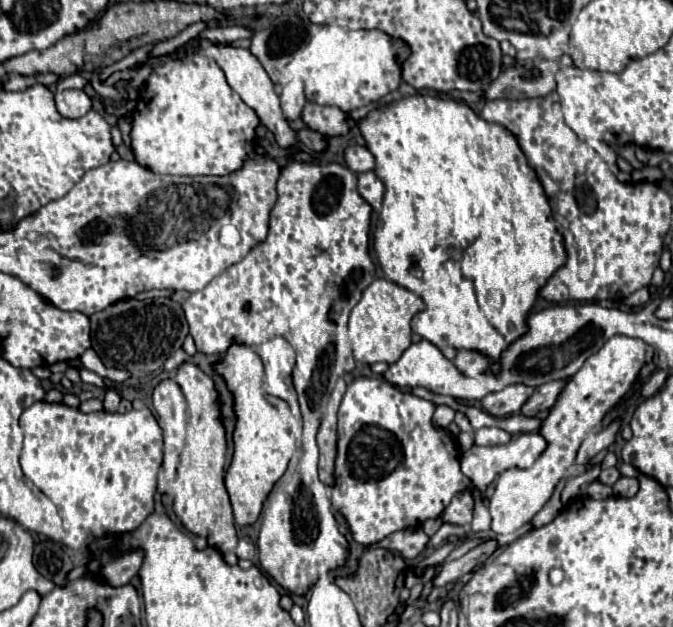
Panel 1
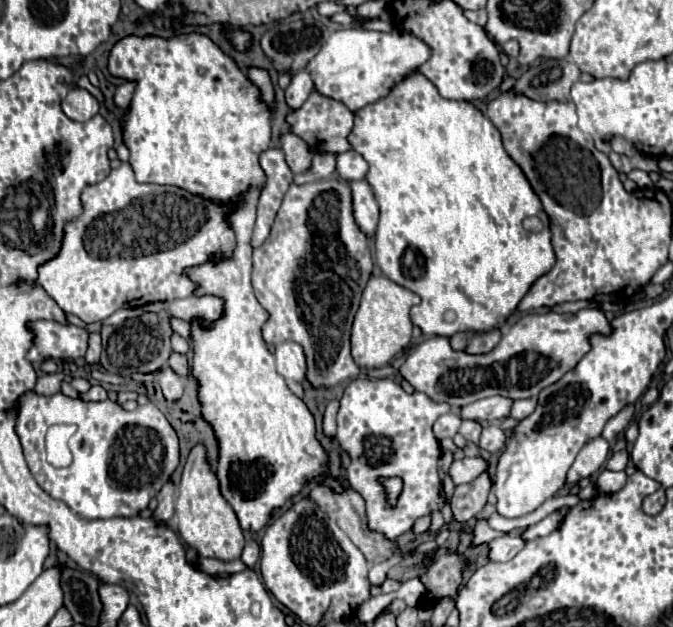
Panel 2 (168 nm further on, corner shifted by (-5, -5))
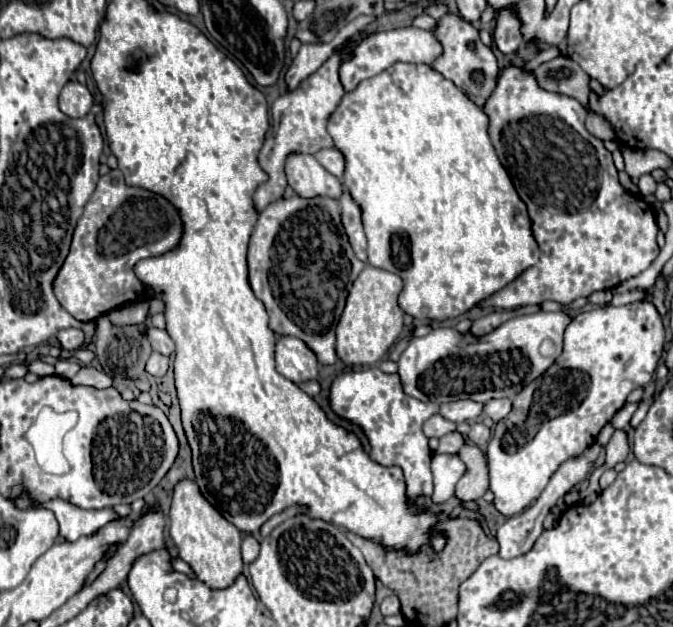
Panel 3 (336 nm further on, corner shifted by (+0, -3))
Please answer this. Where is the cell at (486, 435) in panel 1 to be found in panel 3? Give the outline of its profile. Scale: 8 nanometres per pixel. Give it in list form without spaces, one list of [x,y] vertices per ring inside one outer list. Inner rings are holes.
[[[473,423],[471,425],[471,431],[469,431],[469,441],[473,441],[477,447],[481,447],[481,449],[485,449],[485,445],[489,443],[489,437],[491,437],[491,431],[489,431],[489,427],[485,427],[483,423]]]

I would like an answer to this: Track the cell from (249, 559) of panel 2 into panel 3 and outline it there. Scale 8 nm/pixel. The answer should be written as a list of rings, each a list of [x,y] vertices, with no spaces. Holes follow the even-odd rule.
[[[245,535],[245,537],[243,537],[241,551],[243,551],[243,563],[249,565],[249,563],[255,561],[257,555],[259,555],[259,541],[257,541],[255,537],[251,537],[251,535]]]

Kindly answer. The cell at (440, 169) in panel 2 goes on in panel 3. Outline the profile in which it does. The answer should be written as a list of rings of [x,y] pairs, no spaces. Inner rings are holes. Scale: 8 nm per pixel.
[[[395,63],[377,77],[365,79],[357,85],[357,89],[347,91],[337,105],[337,109],[329,115],[327,131],[335,143],[335,147],[345,157],[345,173],[343,173],[343,185],[353,197],[353,201],[361,209],[363,229],[367,237],[367,255],[369,265],[391,271],[403,279],[403,291],[399,293],[399,307],[409,313],[415,319],[431,321],[431,319],[451,319],[465,311],[469,311],[475,303],[481,299],[493,295],[495,291],[503,289],[507,283],[511,283],[521,271],[535,265],[539,261],[539,247],[531,233],[531,221],[527,215],[525,203],[515,193],[515,187],[499,163],[495,149],[491,145],[489,133],[487,133],[487,115],[481,107],[477,107],[461,89],[453,85],[453,81],[445,79],[441,73],[437,73],[431,65],[411,65],[411,63]]]

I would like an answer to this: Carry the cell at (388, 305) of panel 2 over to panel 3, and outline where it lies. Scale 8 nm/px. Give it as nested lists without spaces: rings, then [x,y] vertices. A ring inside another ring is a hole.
[[[365,265],[361,275],[353,281],[353,287],[345,301],[345,309],[335,329],[335,351],[345,365],[375,365],[385,357],[389,347],[395,345],[403,331],[403,311],[397,305],[401,289],[401,277],[371,265]]]

